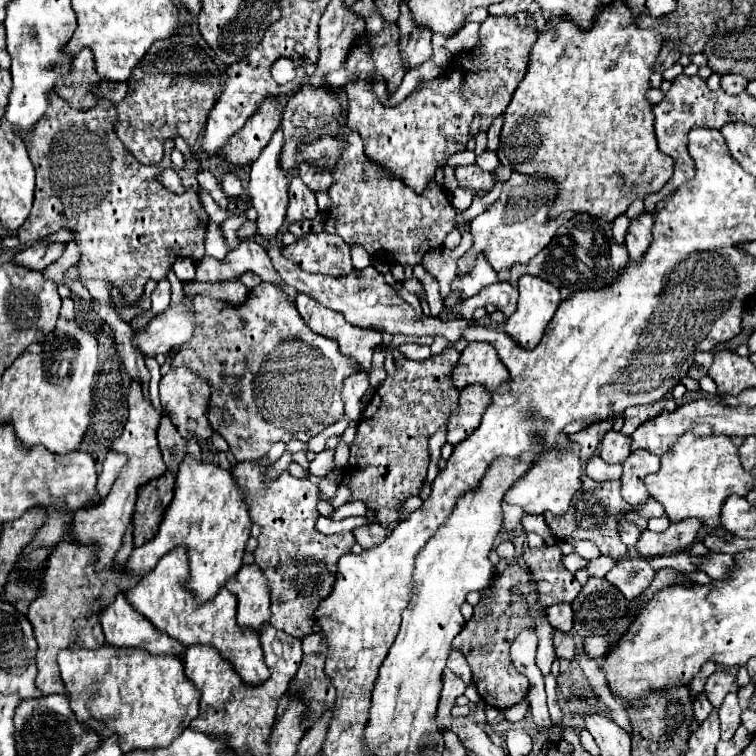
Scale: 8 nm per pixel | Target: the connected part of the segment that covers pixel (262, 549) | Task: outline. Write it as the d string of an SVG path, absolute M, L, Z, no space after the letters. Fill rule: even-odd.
M240 462L232 468L232 478L236 478L236 484L242 488L244 498L248 502L250 518L262 528L254 556L256 566L262 570L272 594L270 624L290 636L304 638L308 634L308 620L312 620L314 610L332 592L338 558L348 554L356 540L352 534L324 536L316 532L314 522L320 516L316 512L316 484L298 480L284 472L276 482L270 482L266 490L264 482L258 478L262 474L264 466L258 466L254 462ZM298 566L300 572L304 570L304 566L310 566L312 576L298 576Z

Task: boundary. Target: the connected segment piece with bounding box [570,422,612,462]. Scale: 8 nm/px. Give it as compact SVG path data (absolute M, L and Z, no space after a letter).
M598 422L594 426L590 426L588 430L582 430L578 434L572 434L572 442L580 444L580 460L588 460L596 454L598 442L604 438L604 434L612 428L612 422Z

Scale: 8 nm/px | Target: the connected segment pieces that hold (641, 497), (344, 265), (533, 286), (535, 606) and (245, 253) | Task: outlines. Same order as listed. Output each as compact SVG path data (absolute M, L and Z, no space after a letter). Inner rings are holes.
M640 450L632 452L624 462L622 462L622 498L632 504L640 506L646 502L648 492L644 486L644 476L656 472L660 468L660 458L654 454L640 454Z
M328 232L306 234L298 238L292 246L286 246L282 254L306 272L344 276L354 268L346 242Z
M528 274L520 278L518 292L518 308L506 320L504 332L518 346L530 350L540 342L544 328L554 318L560 306L560 292L556 286Z
M508 564L506 570L494 574L492 582L482 590L482 600L474 606L474 618L468 620L462 632L454 638L452 648L460 650L470 662L474 686L488 706L504 710L526 698L530 682L514 668L510 660L510 646L522 630L536 630L538 618L546 618L546 608L540 606L536 598L532 572L518 564ZM512 590L518 590L520 596L512 594Z
M252 240L242 242L234 252L228 252L224 260L202 260L202 264L196 270L196 278L198 282L226 282L226 280L236 280L240 278L244 272L256 272L264 282L272 282L274 286L278 286L280 292L284 292L288 296L288 302L296 304L296 290L292 290L292 286L284 284L282 278L276 274L268 252L260 246L254 244Z

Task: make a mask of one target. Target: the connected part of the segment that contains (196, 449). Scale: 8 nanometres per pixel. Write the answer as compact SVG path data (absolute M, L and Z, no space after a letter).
M166 414L162 416L160 426L158 426L158 444L160 444L164 464L172 474L178 472L178 466L184 460L184 456L192 454L196 460L200 460L200 454L202 454L198 442L196 440L184 440L178 434L178 430L172 426L172 422Z

